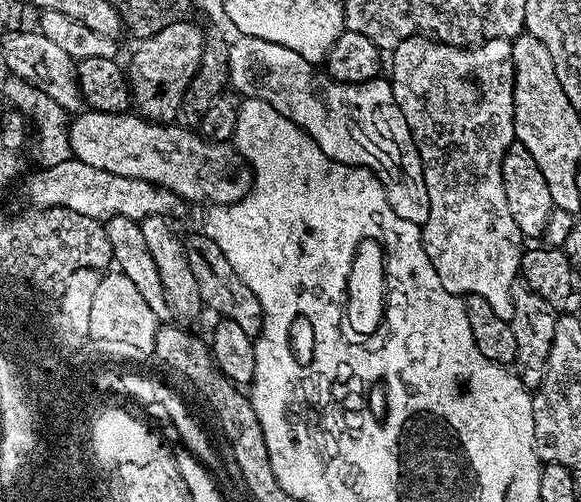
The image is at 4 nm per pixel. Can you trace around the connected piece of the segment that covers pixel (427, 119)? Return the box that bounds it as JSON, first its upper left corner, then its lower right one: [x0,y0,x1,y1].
[388,35,524,321]

